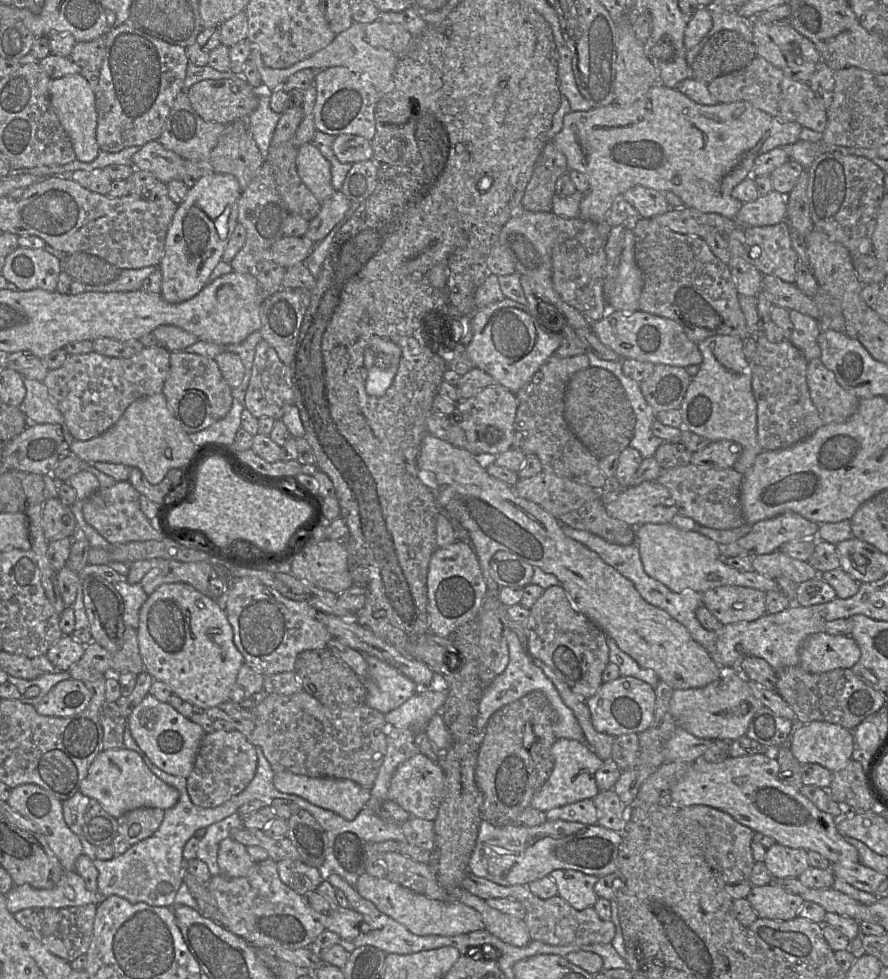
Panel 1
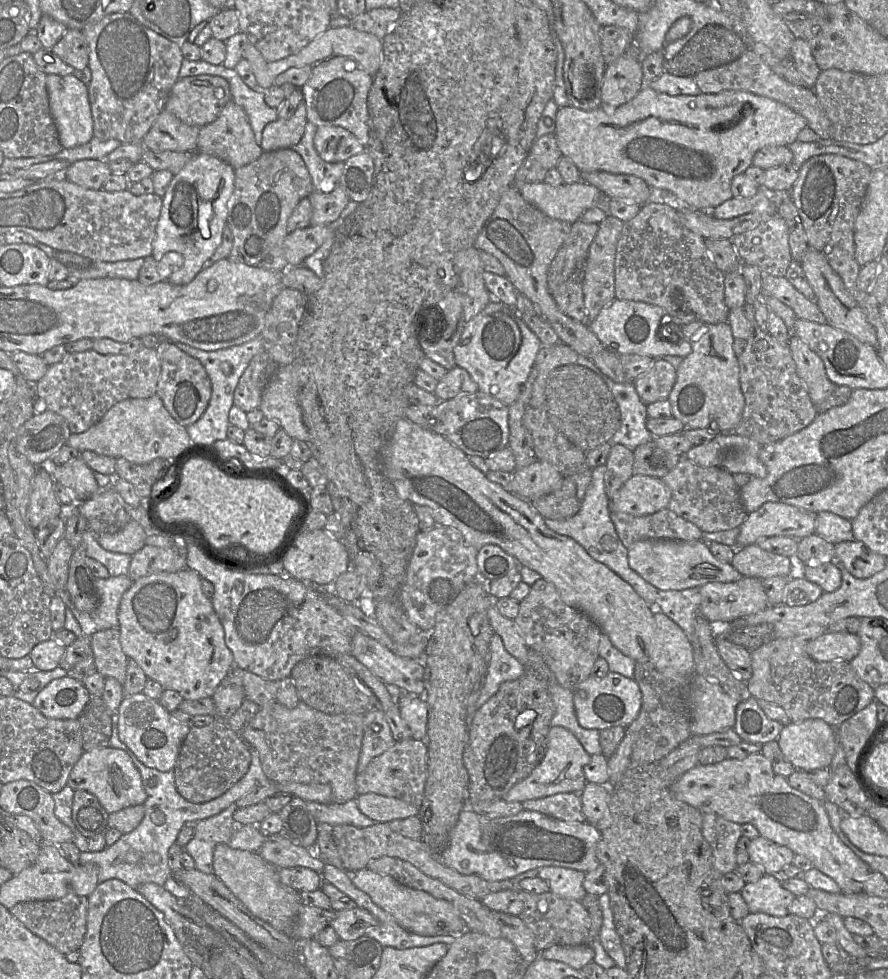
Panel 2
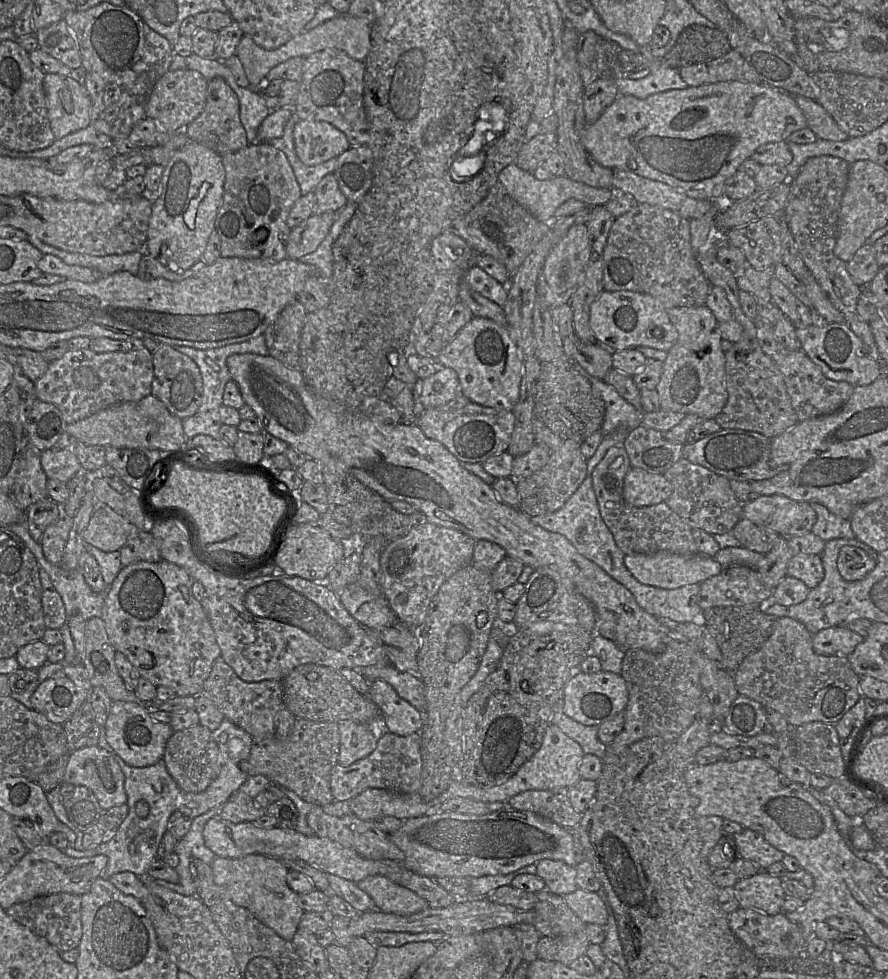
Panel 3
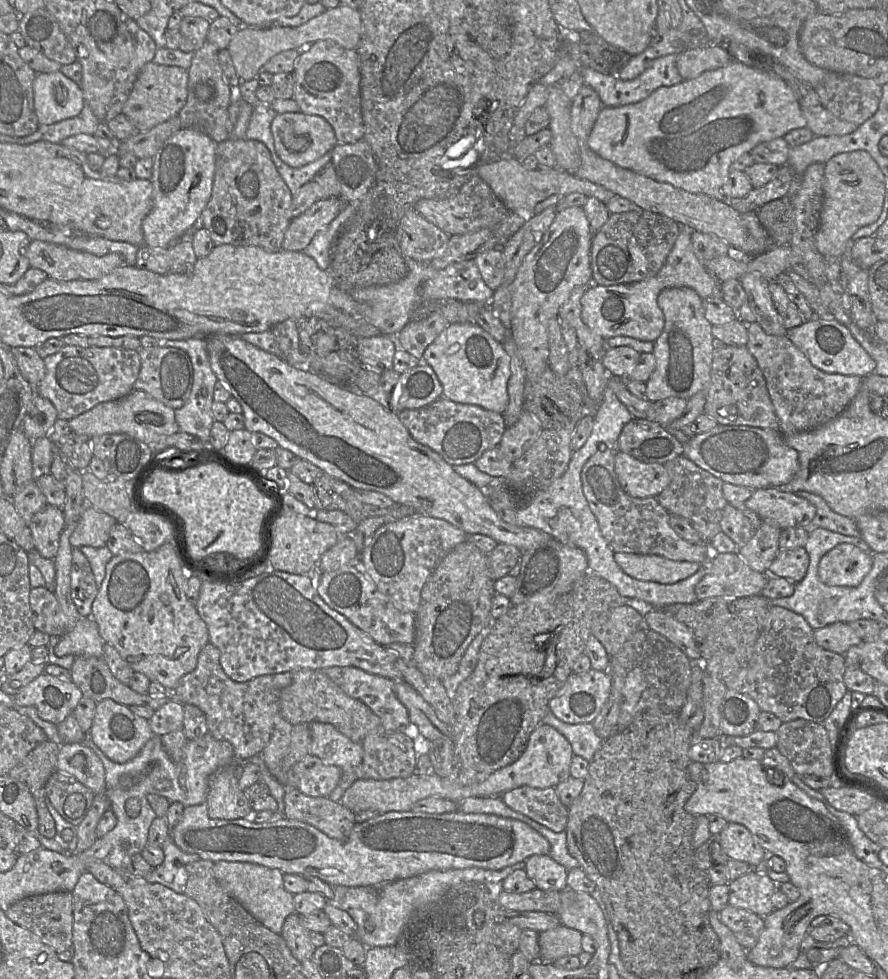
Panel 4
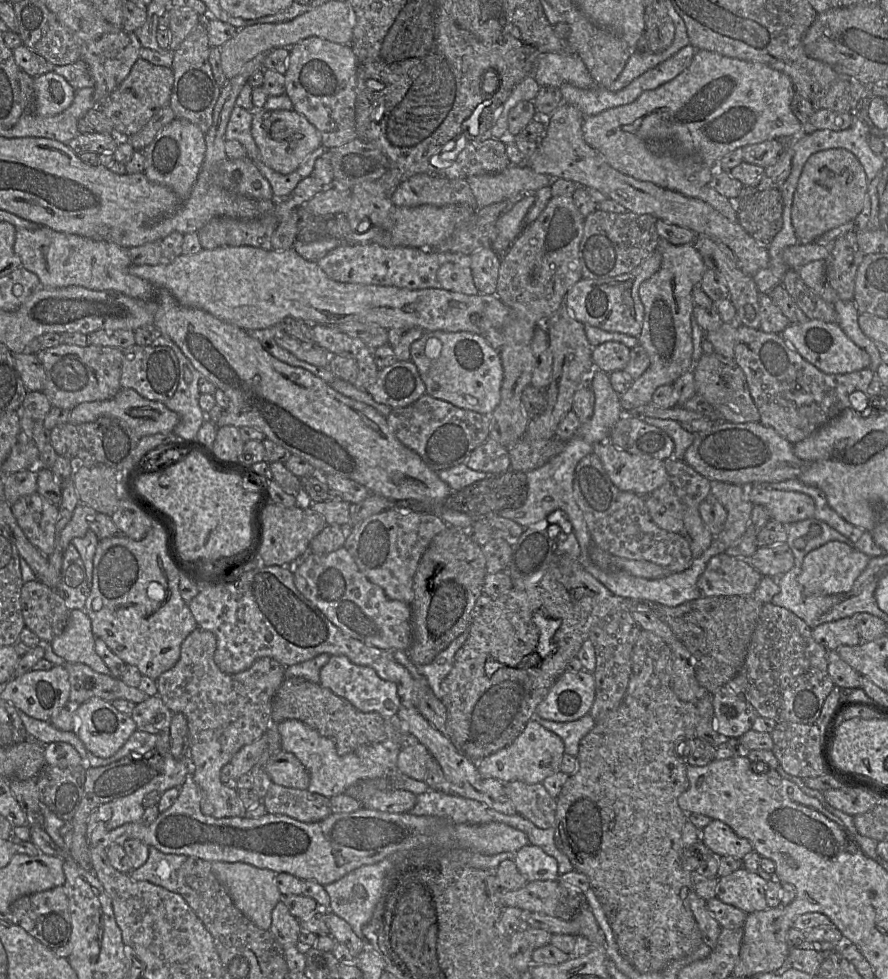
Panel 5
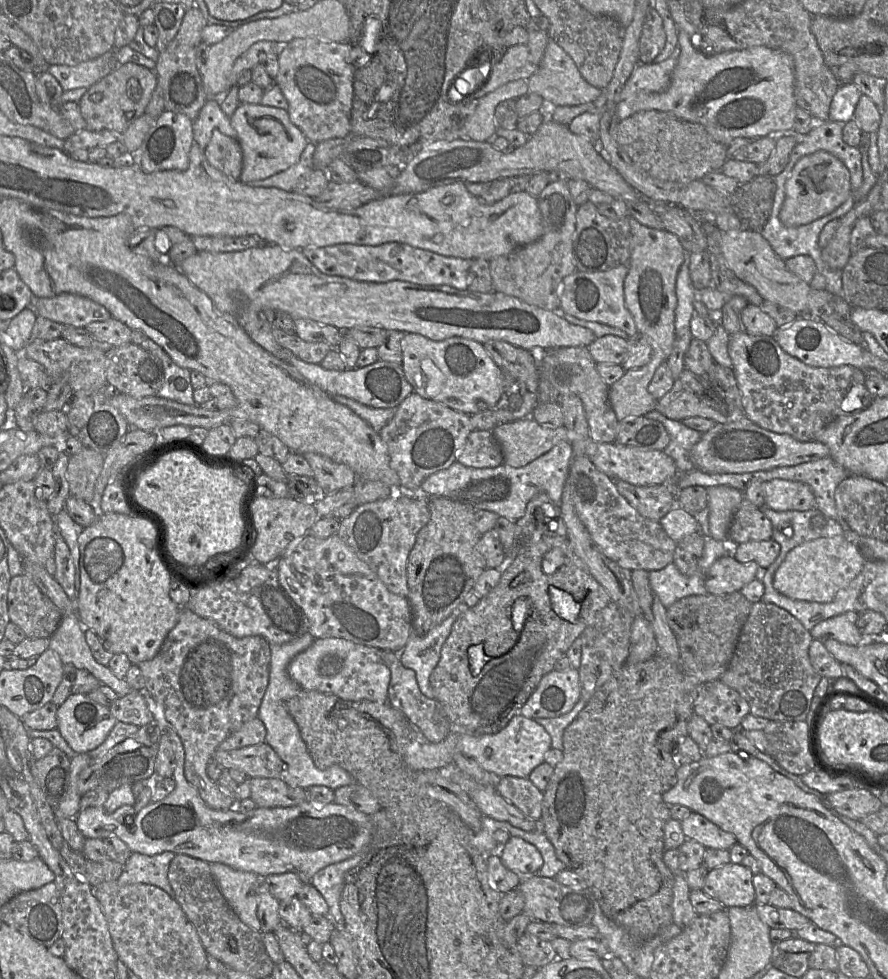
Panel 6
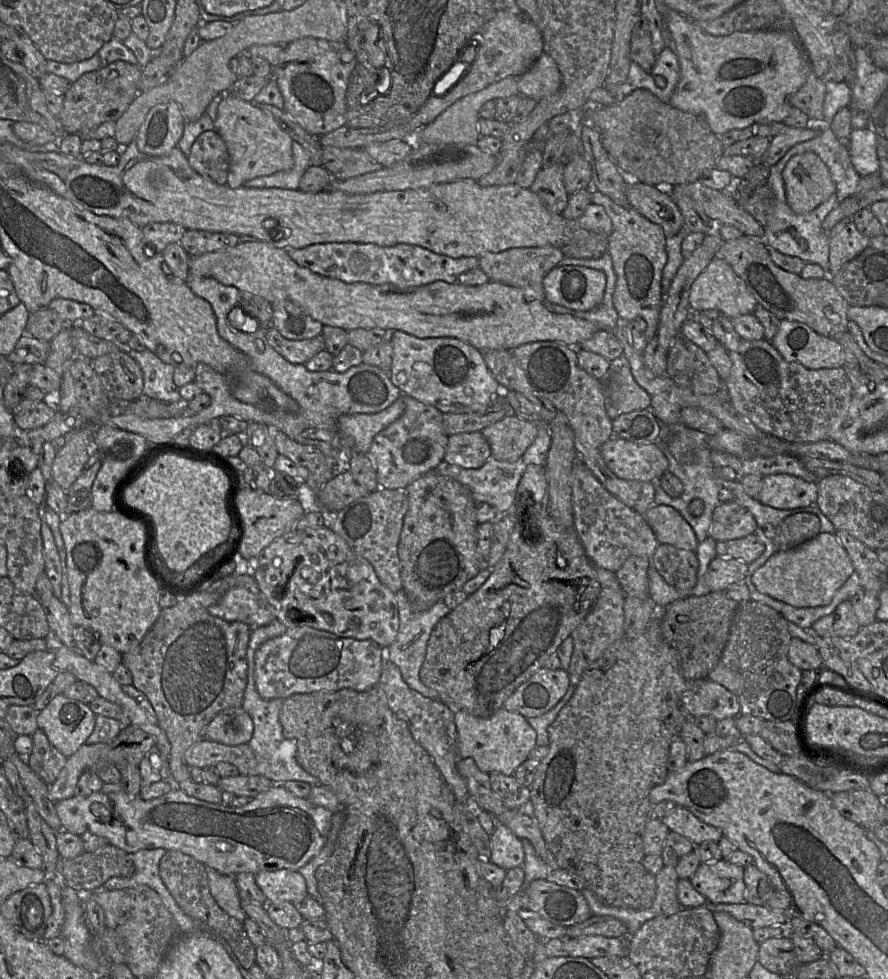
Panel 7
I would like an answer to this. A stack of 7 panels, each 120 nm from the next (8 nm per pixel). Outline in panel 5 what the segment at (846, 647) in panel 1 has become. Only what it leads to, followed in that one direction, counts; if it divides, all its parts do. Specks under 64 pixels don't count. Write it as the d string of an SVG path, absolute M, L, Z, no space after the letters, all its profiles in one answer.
M854 617L821 624L811 632L813 639L827 650L836 651L840 646L856 646L863 641Z

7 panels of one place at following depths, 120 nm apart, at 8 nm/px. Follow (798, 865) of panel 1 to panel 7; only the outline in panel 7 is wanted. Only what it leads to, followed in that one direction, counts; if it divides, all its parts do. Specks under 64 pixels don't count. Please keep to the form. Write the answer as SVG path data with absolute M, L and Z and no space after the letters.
M676 805L660 820L670 831L686 837L695 845L707 841L718 842L723 836L718 828L702 822L684 806Z

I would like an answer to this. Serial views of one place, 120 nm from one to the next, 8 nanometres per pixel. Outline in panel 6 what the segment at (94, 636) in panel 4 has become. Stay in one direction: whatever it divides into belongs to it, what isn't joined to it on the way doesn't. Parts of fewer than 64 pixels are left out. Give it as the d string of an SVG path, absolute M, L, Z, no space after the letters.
M76 612L63 615L58 628L49 638L49 649L58 654L63 664L87 670L102 685L113 689L118 697L134 691L124 679L118 679L107 666L96 662L85 639L85 628Z

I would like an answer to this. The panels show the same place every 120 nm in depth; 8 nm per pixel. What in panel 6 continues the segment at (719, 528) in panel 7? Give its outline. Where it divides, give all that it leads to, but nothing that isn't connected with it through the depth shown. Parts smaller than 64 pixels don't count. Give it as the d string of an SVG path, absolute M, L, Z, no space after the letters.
M744 499L733 516L727 539L734 544L771 540L772 532L772 523L762 510Z

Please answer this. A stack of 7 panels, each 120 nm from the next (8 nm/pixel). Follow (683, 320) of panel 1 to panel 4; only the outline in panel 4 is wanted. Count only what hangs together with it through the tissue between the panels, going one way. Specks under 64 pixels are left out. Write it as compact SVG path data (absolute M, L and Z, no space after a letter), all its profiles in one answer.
M641 208L630 212L610 214L607 222L591 239L589 262L593 283L612 286L639 282L655 276L665 264L682 228L682 224L668 217Z

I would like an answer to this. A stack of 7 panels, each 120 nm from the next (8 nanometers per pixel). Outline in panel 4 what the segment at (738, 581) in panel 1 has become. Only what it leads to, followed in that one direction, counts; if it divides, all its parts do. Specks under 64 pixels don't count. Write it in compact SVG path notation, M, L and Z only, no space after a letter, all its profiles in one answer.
M615 552L614 559L629 576L648 582L674 584L696 573L702 564L673 561L658 555Z

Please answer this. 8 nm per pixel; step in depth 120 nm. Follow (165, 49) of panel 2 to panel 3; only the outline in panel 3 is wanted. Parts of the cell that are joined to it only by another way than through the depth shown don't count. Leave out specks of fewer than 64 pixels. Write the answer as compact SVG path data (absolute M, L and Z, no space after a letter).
M101 2L85 11L65 12L63 20L75 36L82 66L86 70L84 86L91 100L91 124L111 138L128 138L135 124L146 118L146 106L156 82L170 70L176 54L173 46L127 5Z

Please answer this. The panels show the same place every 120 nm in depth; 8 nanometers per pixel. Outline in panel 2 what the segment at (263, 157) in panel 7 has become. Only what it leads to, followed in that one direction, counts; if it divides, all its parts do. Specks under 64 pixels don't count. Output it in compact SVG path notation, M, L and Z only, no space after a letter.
M337 126L317 127L314 147L325 162L344 163L350 157L367 150L352 133Z

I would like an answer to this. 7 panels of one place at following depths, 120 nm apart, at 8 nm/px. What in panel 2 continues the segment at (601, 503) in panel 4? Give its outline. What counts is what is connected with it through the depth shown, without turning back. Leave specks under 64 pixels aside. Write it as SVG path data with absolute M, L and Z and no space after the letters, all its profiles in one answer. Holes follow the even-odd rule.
M615 444L610 447L609 455L604 465L604 487L609 502L633 475L633 462L633 452L625 446ZM668 508L646 516L610 510L610 519L622 544L629 548L638 541L668 539L684 542L703 540L700 529Z

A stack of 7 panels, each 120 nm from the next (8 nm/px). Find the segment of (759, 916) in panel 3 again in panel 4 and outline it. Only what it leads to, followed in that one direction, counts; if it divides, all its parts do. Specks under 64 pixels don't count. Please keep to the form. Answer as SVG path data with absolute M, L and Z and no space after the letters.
M729 904L718 912L718 916L745 949L749 950L756 945L764 929L764 917Z

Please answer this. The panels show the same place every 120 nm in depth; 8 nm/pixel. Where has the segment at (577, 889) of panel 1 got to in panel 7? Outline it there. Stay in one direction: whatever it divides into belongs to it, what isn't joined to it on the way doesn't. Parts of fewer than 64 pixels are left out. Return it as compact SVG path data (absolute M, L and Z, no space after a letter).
M497 823L490 840L491 862L506 870L522 867L525 860L522 840L507 826Z

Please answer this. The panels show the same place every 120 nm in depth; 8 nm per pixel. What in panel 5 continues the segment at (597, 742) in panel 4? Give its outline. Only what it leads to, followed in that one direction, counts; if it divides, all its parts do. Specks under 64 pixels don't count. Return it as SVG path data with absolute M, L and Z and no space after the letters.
M591 714L570 722L555 722L534 716L534 720L541 726L557 734L564 742L565 753L577 757L579 745L583 737L585 737L594 727L595 720Z

